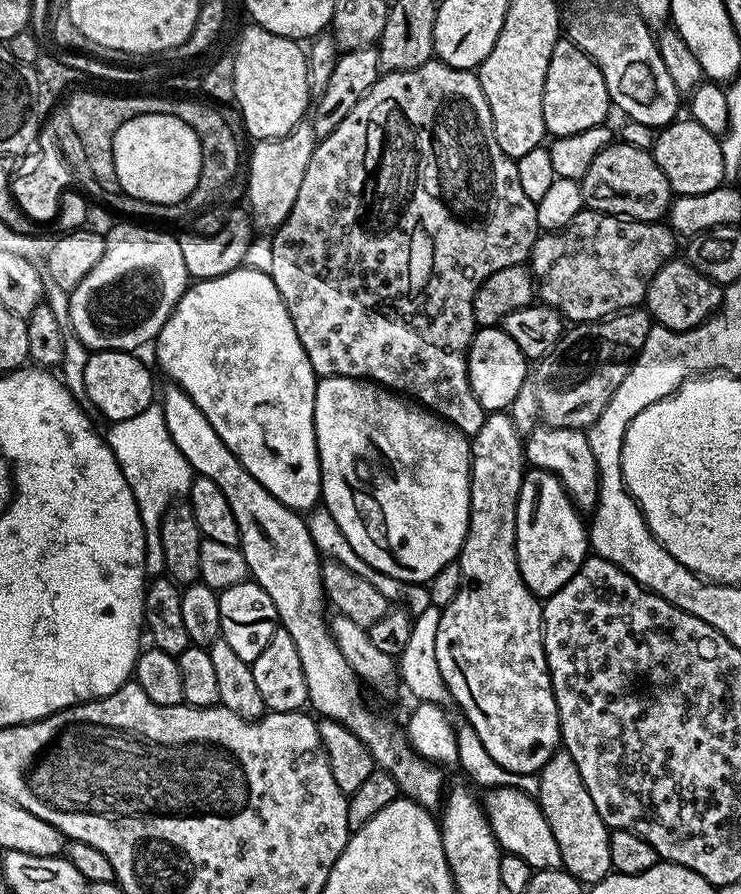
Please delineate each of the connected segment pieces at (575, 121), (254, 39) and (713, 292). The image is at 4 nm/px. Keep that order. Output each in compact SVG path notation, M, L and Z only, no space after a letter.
M560 39L554 46L554 54L550 54L550 66L546 70L546 86L542 94L545 133L552 138L582 134L582 130L590 130L594 126L605 123L609 119L608 108L610 109L610 101L602 70L598 70L596 63L573 40Z
M248 26L236 44L233 62L232 94L235 107L240 109L244 119L244 131L253 141L277 140L288 136L305 119L304 111L309 111L310 89L308 87L308 58L305 49L290 36L279 36L265 28Z
M684 258L667 260L654 274L648 287L646 311L659 327L669 328L675 332L685 332L697 328L703 320L720 310L724 300L724 288L710 278L706 278Z

